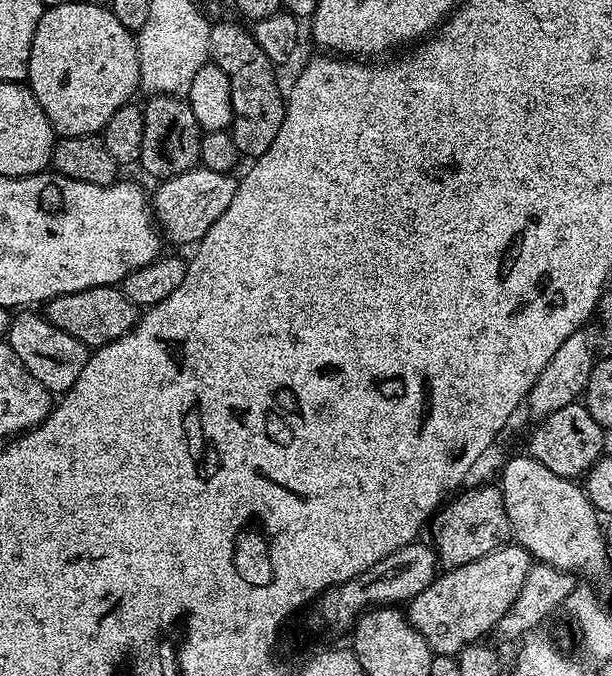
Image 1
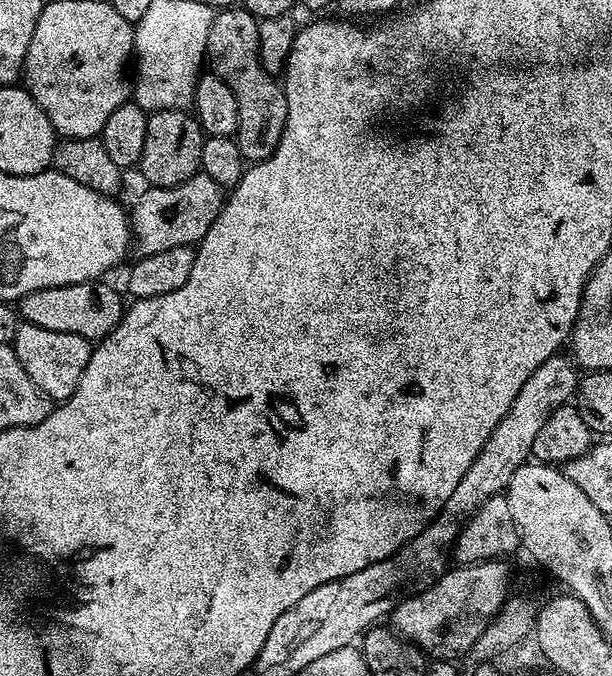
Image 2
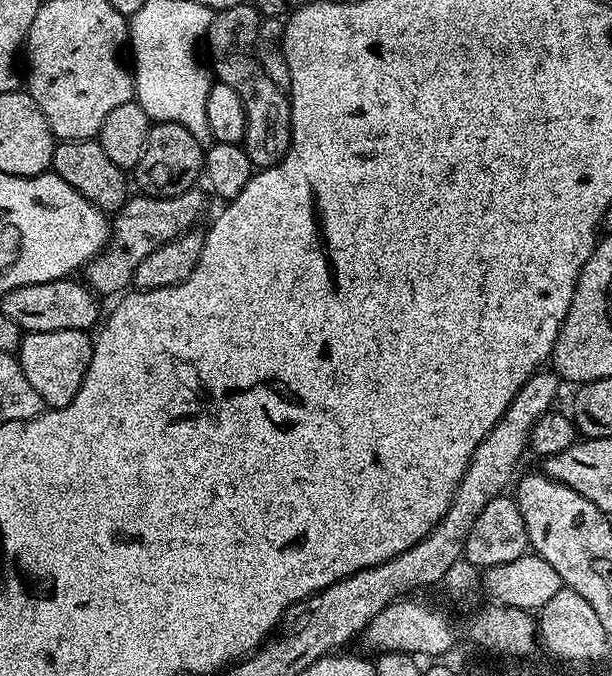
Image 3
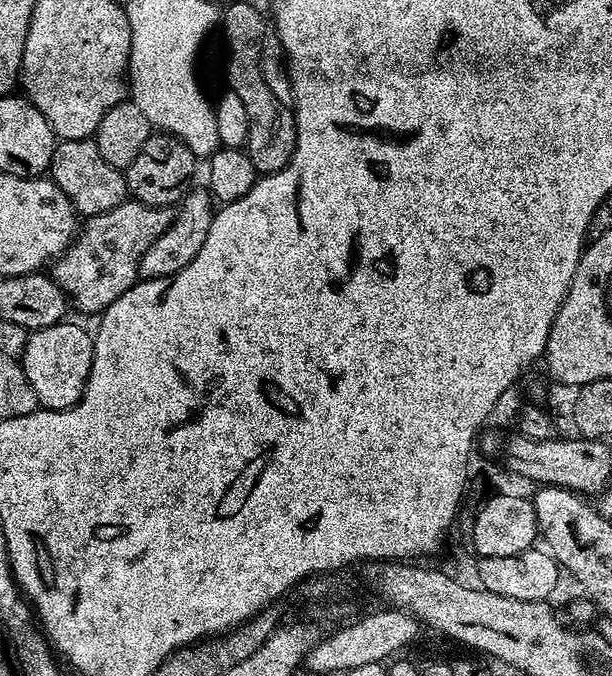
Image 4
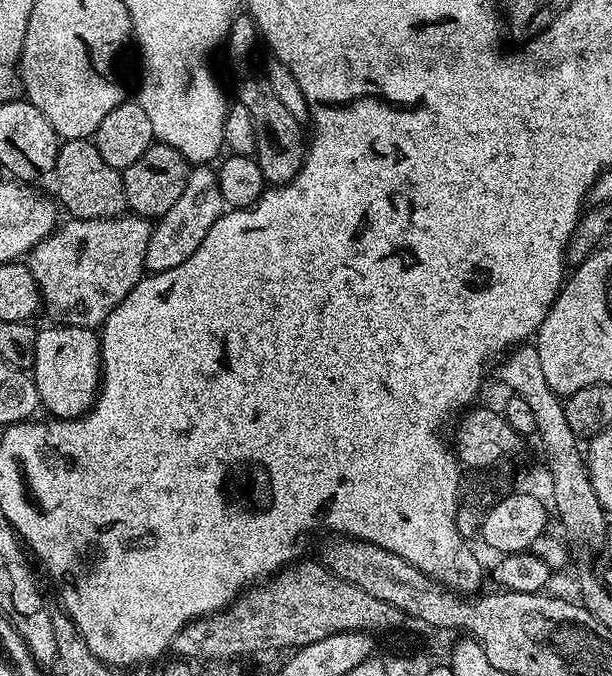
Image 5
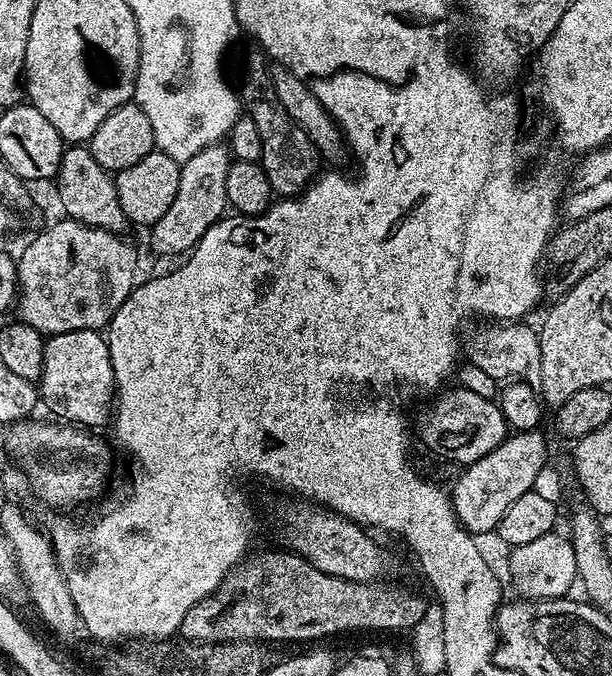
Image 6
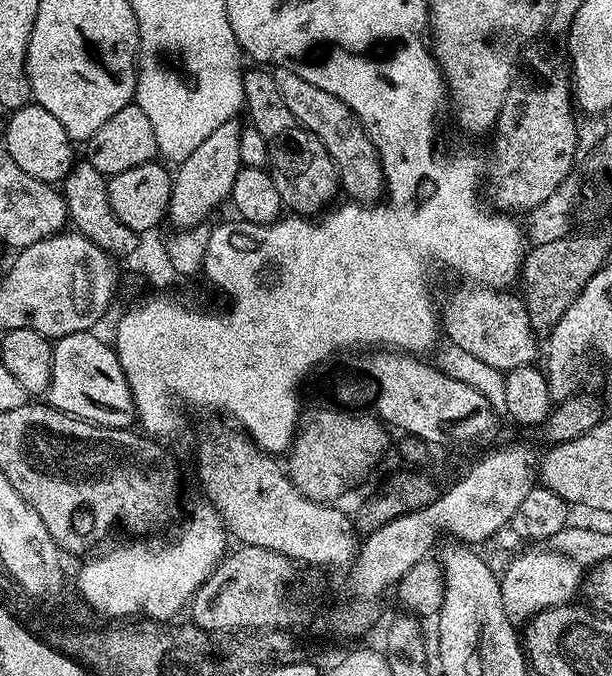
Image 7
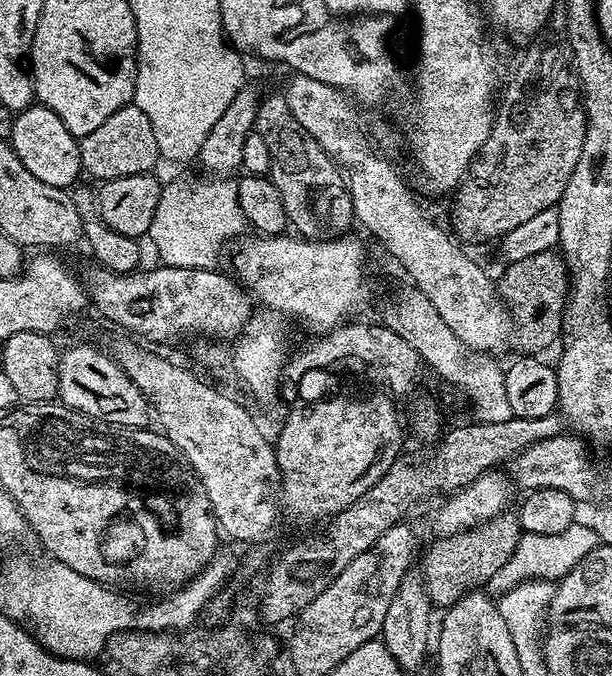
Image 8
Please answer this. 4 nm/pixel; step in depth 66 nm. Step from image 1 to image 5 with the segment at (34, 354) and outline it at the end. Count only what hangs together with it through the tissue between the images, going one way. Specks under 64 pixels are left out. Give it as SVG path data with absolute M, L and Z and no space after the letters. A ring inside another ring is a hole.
M57 323L56 328L40 328L35 340L35 361L30 375L38 390L39 400L45 413L61 420L74 420L84 415L96 400L100 390L100 338L93 329L79 328L69 324Z

